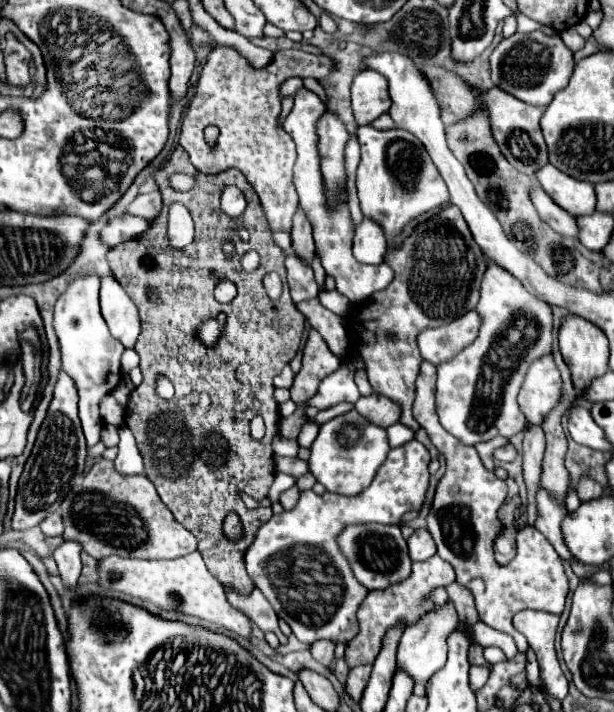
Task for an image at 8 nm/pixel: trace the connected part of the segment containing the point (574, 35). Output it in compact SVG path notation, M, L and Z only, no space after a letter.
M575 29L563 31L563 33L561 33L561 39L563 39L563 43L565 43L571 51L579 51L579 49L583 49L583 45L585 45L585 39L583 39Z

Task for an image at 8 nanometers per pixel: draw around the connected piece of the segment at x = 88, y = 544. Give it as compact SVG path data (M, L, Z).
M99 459L83 477L83 481L71 489L61 503L61 515L65 523L63 539L75 539L83 545L83 551L95 559L109 555L129 559L175 559L189 555L197 549L197 539L173 517L173 513L159 499L153 483L145 475L121 475L115 471L113 461Z

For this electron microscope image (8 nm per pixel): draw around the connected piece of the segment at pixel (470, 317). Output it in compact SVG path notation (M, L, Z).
M469 311L467 315L451 321L449 325L443 325L439 329L425 329L417 343L421 349L421 355L425 361L433 365L447 363L447 359L453 359L463 347L475 341L475 335L479 331L479 315L475 311Z

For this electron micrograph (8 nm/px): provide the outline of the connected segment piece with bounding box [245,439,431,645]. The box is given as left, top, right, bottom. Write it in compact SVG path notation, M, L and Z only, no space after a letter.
M413 439L391 451L377 471L375 481L359 495L317 495L313 491L301 491L295 509L273 515L257 531L253 545L245 553L247 573L301 643L311 645L319 639L349 643L359 633L357 609L369 591L353 579L347 559L339 555L335 539L351 523L399 525L407 511L419 511L429 489L429 461L429 449Z

